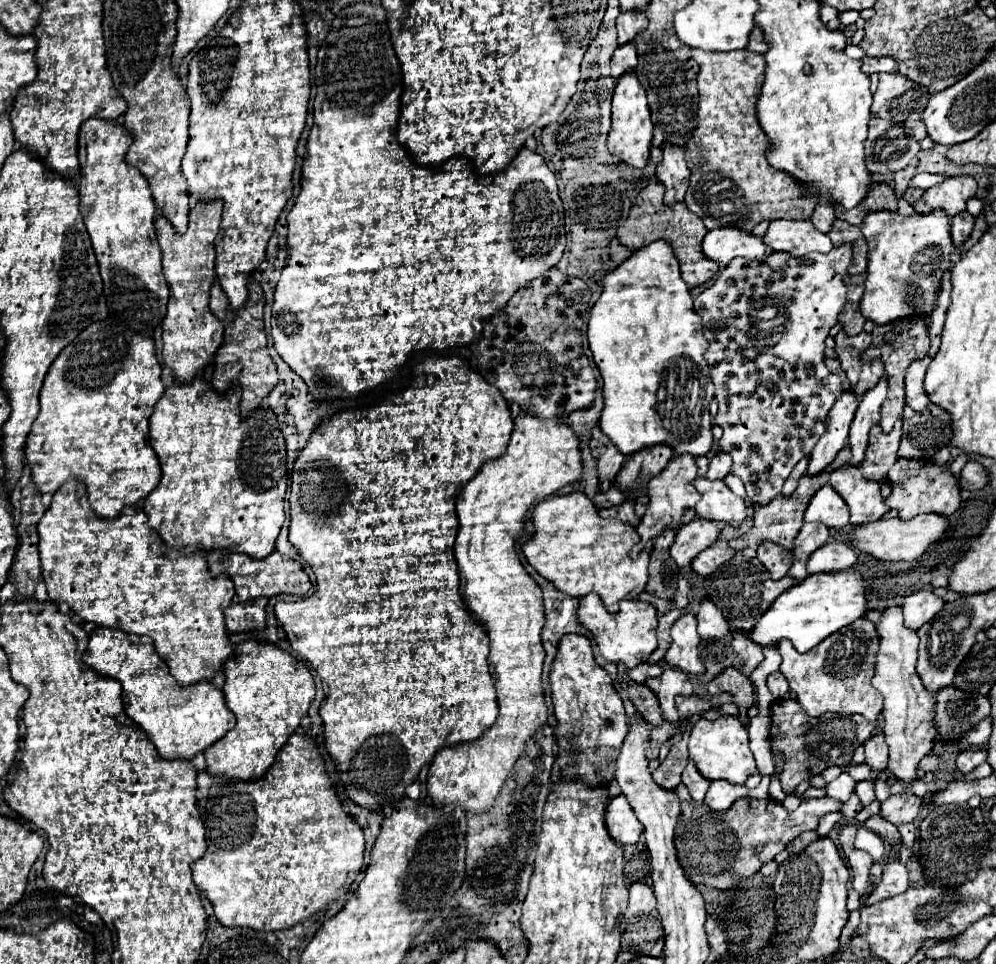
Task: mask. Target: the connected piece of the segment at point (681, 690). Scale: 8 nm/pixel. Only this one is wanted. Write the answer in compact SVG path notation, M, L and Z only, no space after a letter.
M667 668L659 678L649 678L645 684L659 698L663 720L677 726L679 724L679 714L677 714L677 708L675 708L675 696L695 694L697 692L697 682L691 676L687 676L687 674L683 674L675 668Z

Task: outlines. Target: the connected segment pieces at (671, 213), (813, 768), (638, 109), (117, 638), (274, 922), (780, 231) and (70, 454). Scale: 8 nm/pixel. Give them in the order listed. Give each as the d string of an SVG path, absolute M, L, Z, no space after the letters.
M651 182L645 190L641 190L635 206L629 212L629 218L617 228L617 240L631 252L641 250L643 246L651 244L653 240L665 240L667 244L671 244L675 248L673 254L677 256L679 266L681 266L681 278L691 288L709 282L719 270L717 262L703 258L703 252L699 250L705 234L707 234L707 228L703 226L703 222L699 222L699 218L695 218L695 214L691 214L687 210L685 204L679 202L673 208L667 208L663 204L663 186L659 186L659 182Z
M795 700L773 702L771 738L775 740L773 750L781 752L785 760L779 776L785 794L793 794L803 780L821 774L829 766L849 766L855 748L869 740L877 726L877 722L867 722L861 714L823 714L819 718L811 718Z
M627 74L627 78L619 78L613 92L613 126L609 130L607 148L613 156L619 156L625 164L633 168L645 168L649 160L651 138L653 138L653 122L649 116L645 90L635 74Z
M99 626L91 632L83 662L99 674L121 682L125 714L145 730L159 754L167 760L191 760L235 726L235 714L227 708L223 690L215 688L209 680L179 686L167 670L167 664L157 656L149 636L135 636L117 628Z
M293 734L279 750L273 766L253 782L213 776L205 806L207 850L193 862L193 882L211 900L223 926L253 930L285 930L343 896L363 864L365 838L361 826L343 810L333 780L325 770L315 738Z
M775 220L771 222L763 242L773 252L787 252L795 258L805 256L809 252L829 252L833 250L833 244L827 234L815 230L815 226L809 220Z
M107 318L103 322L93 322L91 326L87 326L87 330L83 330L83 334L79 334L75 338L75 342L65 346L65 350L53 360L51 370L47 372L47 378L45 378L43 388L41 388L41 410L39 410L37 420L31 426L31 432L27 436L27 444L25 444L25 456L31 462L33 482L37 484L37 488L43 494L47 494L47 492L53 494L53 492L59 490L59 486L69 476L81 478L87 484L87 496L89 496L89 502L91 502L95 514L103 516L103 518L115 518L115 516L121 514L121 510L125 506L139 504L143 498L147 498L147 494L159 484L159 478L161 478L161 466L159 466L157 454L149 444L149 416L153 414L153 406L163 396L163 392L165 392L165 386L161 382L161 364L159 364L159 360L155 356L155 342L153 342L153 338L149 334L135 332L135 330L131 330L131 326L119 322L117 318Z

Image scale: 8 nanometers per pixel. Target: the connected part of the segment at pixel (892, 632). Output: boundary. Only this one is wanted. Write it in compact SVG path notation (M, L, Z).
M887 608L877 624L881 646L877 654L877 666L873 676L873 686L883 694L883 734L889 746L889 770L897 780L911 784L917 780L919 762L923 756L931 754L933 740L937 736L935 728L935 694L925 690L919 674L915 672L917 662L917 644L919 636L915 630L903 626L901 608Z

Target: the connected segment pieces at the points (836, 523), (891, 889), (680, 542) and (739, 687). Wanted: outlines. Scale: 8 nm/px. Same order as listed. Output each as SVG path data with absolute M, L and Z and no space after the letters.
M825 484L817 490L805 510L805 522L823 522L829 528L843 528L849 524L849 510L843 498L835 494L835 490Z
M889 862L887 866L883 866L883 880L875 888L875 892L869 896L867 904L877 904L889 896L901 894L907 888L909 888L907 868L901 862Z
M695 518L691 524L683 526L683 530L677 530L675 542L671 544L671 558L683 568L689 566L695 554L699 550L705 550L711 546L719 536L719 526L713 520L703 520Z
M727 668L723 674L719 674L719 678L711 680L707 684L709 694L731 694L733 696L733 704L739 708L739 720L743 724L749 724L749 716L747 710L755 704L755 688L751 684L751 680L743 674L739 674L735 668Z

